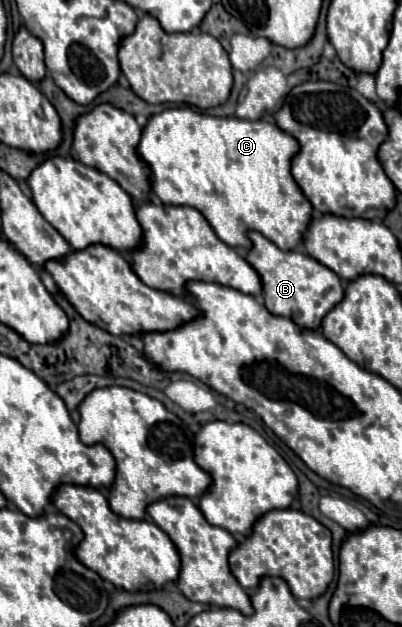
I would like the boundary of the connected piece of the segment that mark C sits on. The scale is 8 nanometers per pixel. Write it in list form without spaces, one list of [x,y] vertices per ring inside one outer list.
[[[184,106],[184,108],[170,108],[170,110],[164,110],[159,114],[154,114],[148,118],[148,124],[144,126],[144,138],[140,138],[140,144],[138,144],[138,156],[140,160],[144,160],[144,164],[150,168],[150,190],[156,198],[160,198],[164,204],[174,204],[174,206],[192,206],[196,208],[208,222],[210,226],[214,228],[216,236],[226,242],[228,246],[232,248],[250,248],[250,240],[246,238],[246,232],[248,230],[258,230],[260,234],[264,234],[270,242],[274,242],[278,248],[282,250],[292,250],[296,248],[296,244],[302,240],[302,234],[304,230],[308,228],[308,222],[312,218],[312,204],[306,200],[306,196],[302,194],[302,190],[298,188],[298,184],[294,182],[292,174],[290,174],[290,160],[292,156],[298,152],[298,142],[282,132],[276,124],[268,124],[264,120],[242,120],[242,118],[236,118],[236,116],[228,116],[228,118],[220,118],[220,116],[210,116],[204,112],[197,112]]]

